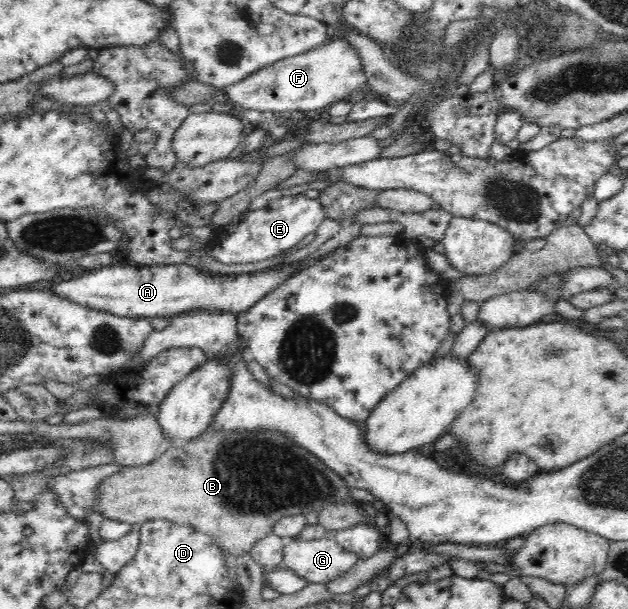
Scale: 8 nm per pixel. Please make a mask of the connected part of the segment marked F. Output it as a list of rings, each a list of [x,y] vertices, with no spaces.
[[[346,38],[327,40],[307,53],[268,65],[242,81],[224,87],[225,95],[236,105],[264,113],[318,111],[336,101],[347,100],[354,91],[368,89],[367,74],[358,50]]]

